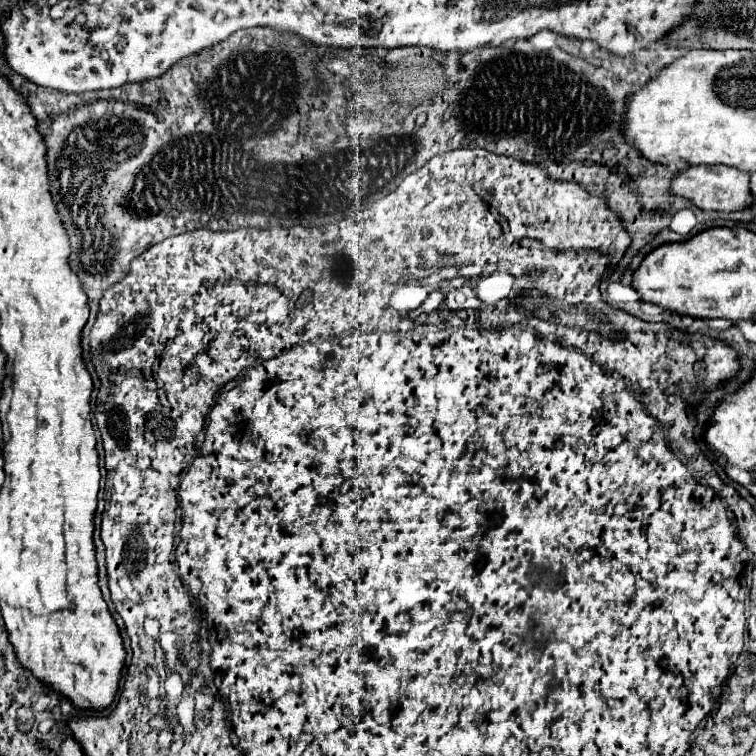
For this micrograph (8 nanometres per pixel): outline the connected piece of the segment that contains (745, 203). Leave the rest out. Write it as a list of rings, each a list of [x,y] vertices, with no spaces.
[[[694,165],[682,171],[672,181],[672,191],[690,199],[698,209],[706,211],[744,211],[754,205],[754,195],[750,191],[750,175],[726,165]]]

